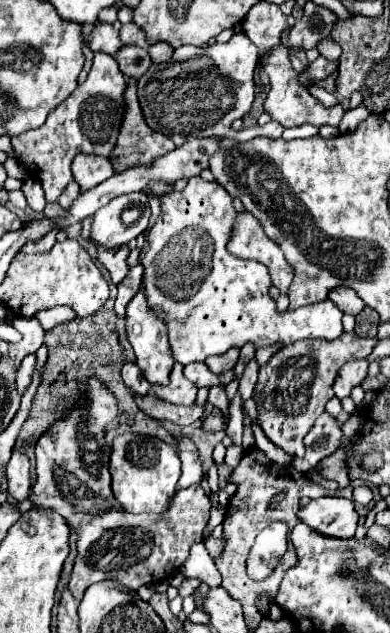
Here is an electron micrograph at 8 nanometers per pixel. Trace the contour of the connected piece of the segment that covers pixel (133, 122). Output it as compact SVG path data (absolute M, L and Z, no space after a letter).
M134 79L128 81L124 99L126 99L126 117L120 127L118 143L110 155L116 173L122 173L138 163L150 163L154 157L160 157L174 149L174 143L166 139L166 135L158 135L142 119L142 109L136 99Z

